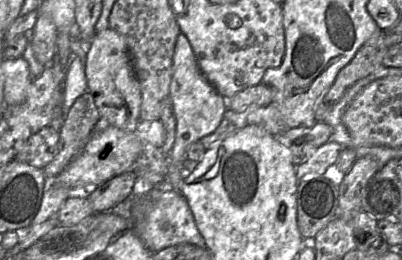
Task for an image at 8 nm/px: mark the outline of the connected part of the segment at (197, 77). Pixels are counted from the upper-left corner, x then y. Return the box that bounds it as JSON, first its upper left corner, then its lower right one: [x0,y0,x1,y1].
[161,33,228,194]

